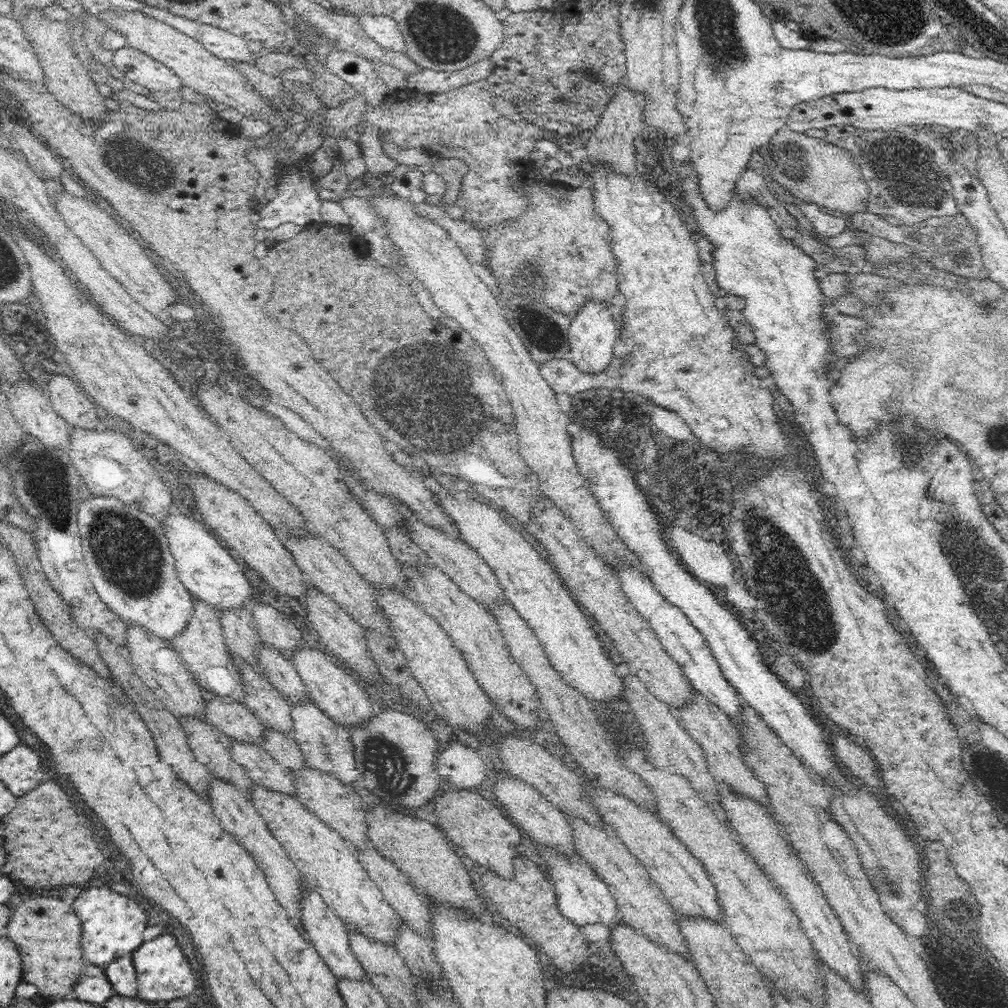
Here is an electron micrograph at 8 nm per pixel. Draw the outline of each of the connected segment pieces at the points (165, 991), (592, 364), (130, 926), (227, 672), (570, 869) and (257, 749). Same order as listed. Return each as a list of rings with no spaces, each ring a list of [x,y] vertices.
[[[162,934],[150,942],[144,942],[132,954],[132,960],[134,960],[134,968],[136,968],[138,996],[146,1002],[182,998],[182,996],[188,996],[196,988],[196,978],[192,974],[190,962],[182,954],[182,950],[176,946],[176,938],[170,934]]]
[[[587,301],[578,314],[571,317],[568,338],[571,346],[568,357],[575,367],[586,374],[602,372],[614,356],[615,342],[619,336],[619,326],[614,325],[612,315],[608,313],[606,303],[600,301]]]
[[[102,886],[84,890],[76,902],[74,910],[82,922],[82,958],[92,964],[110,964],[116,958],[132,954],[142,944],[142,932],[146,928],[146,914],[142,908],[134,908],[128,904],[130,898],[120,896],[118,892]]]
[[[193,600],[194,614],[188,626],[172,641],[172,646],[180,653],[180,658],[186,663],[188,670],[193,674],[200,685],[204,698],[234,698],[236,704],[244,701],[246,690],[240,672],[232,663],[228,647],[222,634],[222,625],[215,610],[201,600]]]
[[[553,848],[549,852],[541,851],[539,855],[547,862],[548,878],[556,891],[558,908],[565,918],[579,928],[586,924],[598,924],[600,922],[612,930],[614,924],[618,922],[616,899],[610,893],[607,884],[596,874],[588,862],[582,857],[572,856],[572,858],[568,858],[565,854],[557,854]]]
[[[232,741],[232,760],[242,765],[254,785],[295,796],[294,771],[276,762],[260,744]]]

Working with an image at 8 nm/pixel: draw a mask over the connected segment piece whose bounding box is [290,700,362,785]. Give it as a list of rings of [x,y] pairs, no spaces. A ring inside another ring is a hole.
[[[312,700],[300,702],[300,704],[292,702],[291,706],[291,732],[294,733],[294,738],[298,741],[299,750],[304,755],[307,766],[326,772],[330,777],[340,780],[342,785],[352,785],[355,780],[361,778],[362,776],[356,767],[351,730],[341,724],[336,724]]]

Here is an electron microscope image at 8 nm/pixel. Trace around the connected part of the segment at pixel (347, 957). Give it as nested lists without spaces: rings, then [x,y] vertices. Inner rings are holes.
[[[304,882],[304,898],[302,898],[302,925],[308,931],[311,942],[318,951],[318,954],[324,959],[325,964],[337,979],[346,979],[354,981],[364,981],[367,978],[364,968],[356,955],[350,951],[350,941],[348,941],[347,926],[340,920],[336,913],[326,906],[324,899],[315,891],[309,888]]]

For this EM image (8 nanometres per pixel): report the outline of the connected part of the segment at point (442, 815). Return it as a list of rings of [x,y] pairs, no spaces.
[[[470,789],[445,791],[434,798],[434,813],[444,834],[465,852],[468,863],[490,870],[500,877],[514,878],[514,858],[520,850],[521,829],[510,823],[502,812],[480,792]]]

